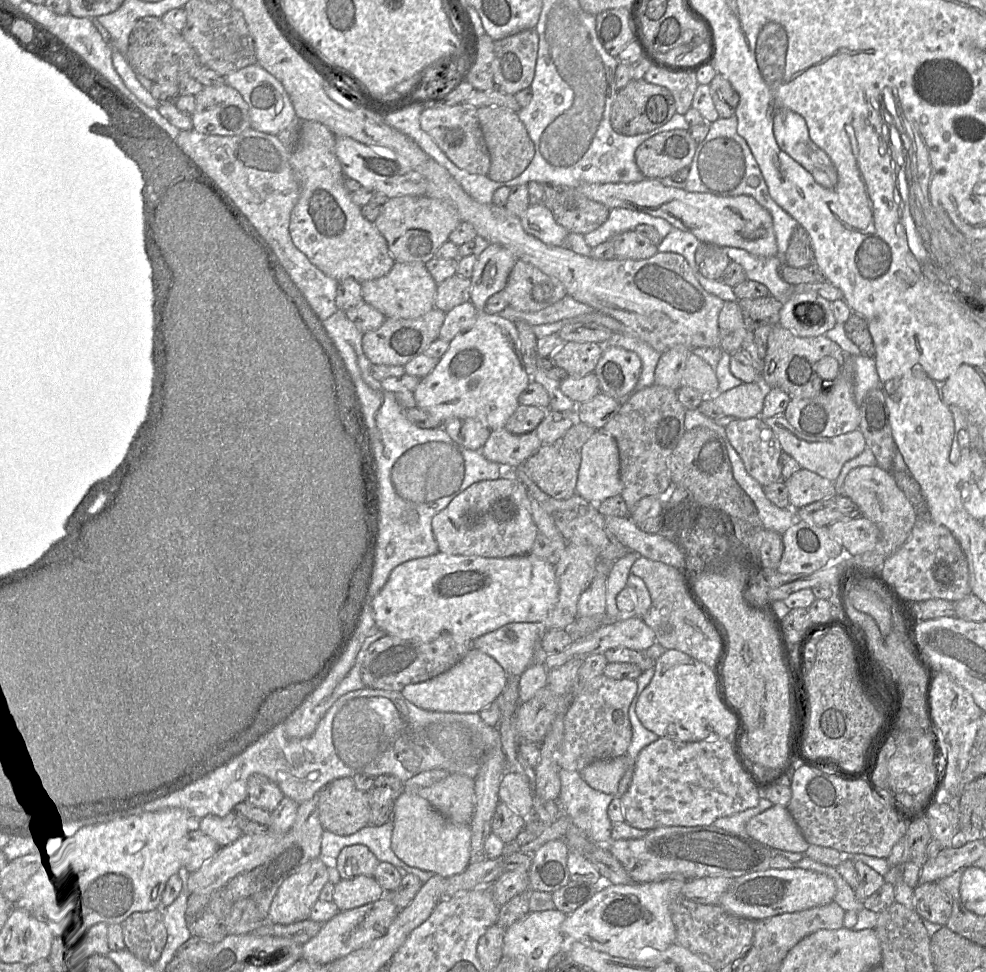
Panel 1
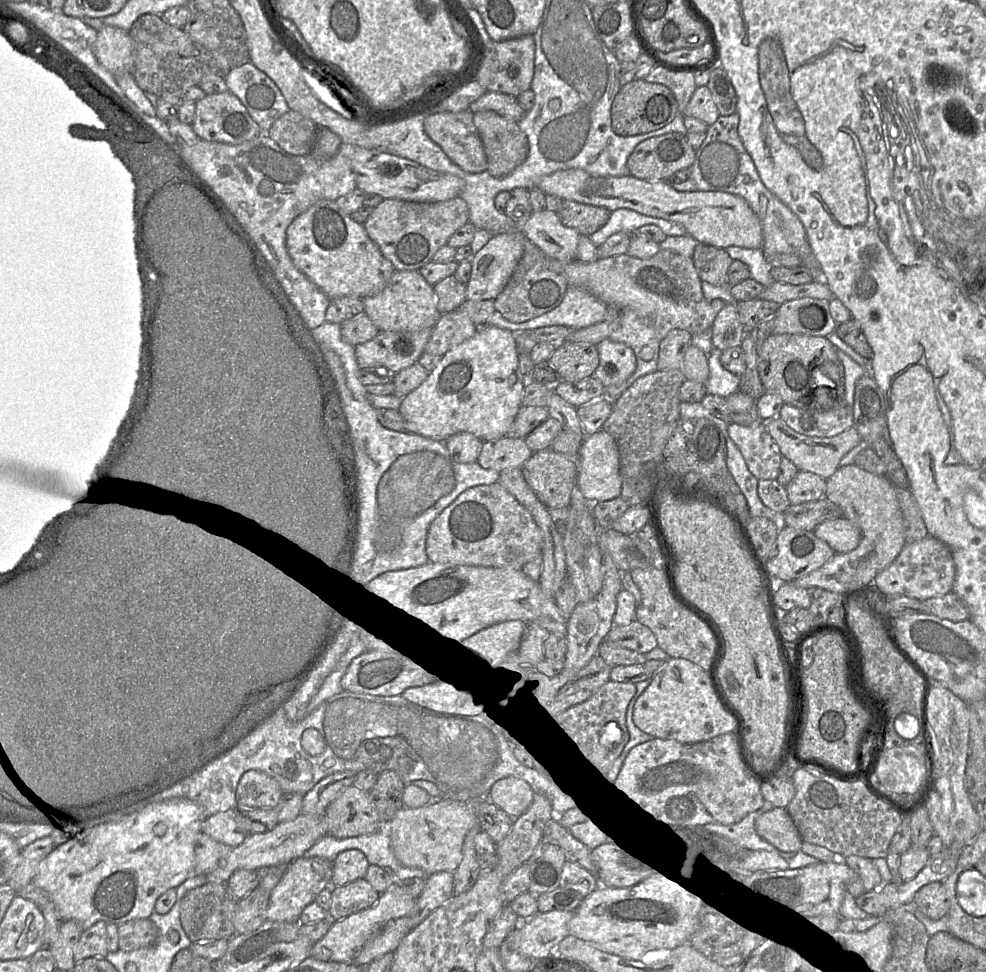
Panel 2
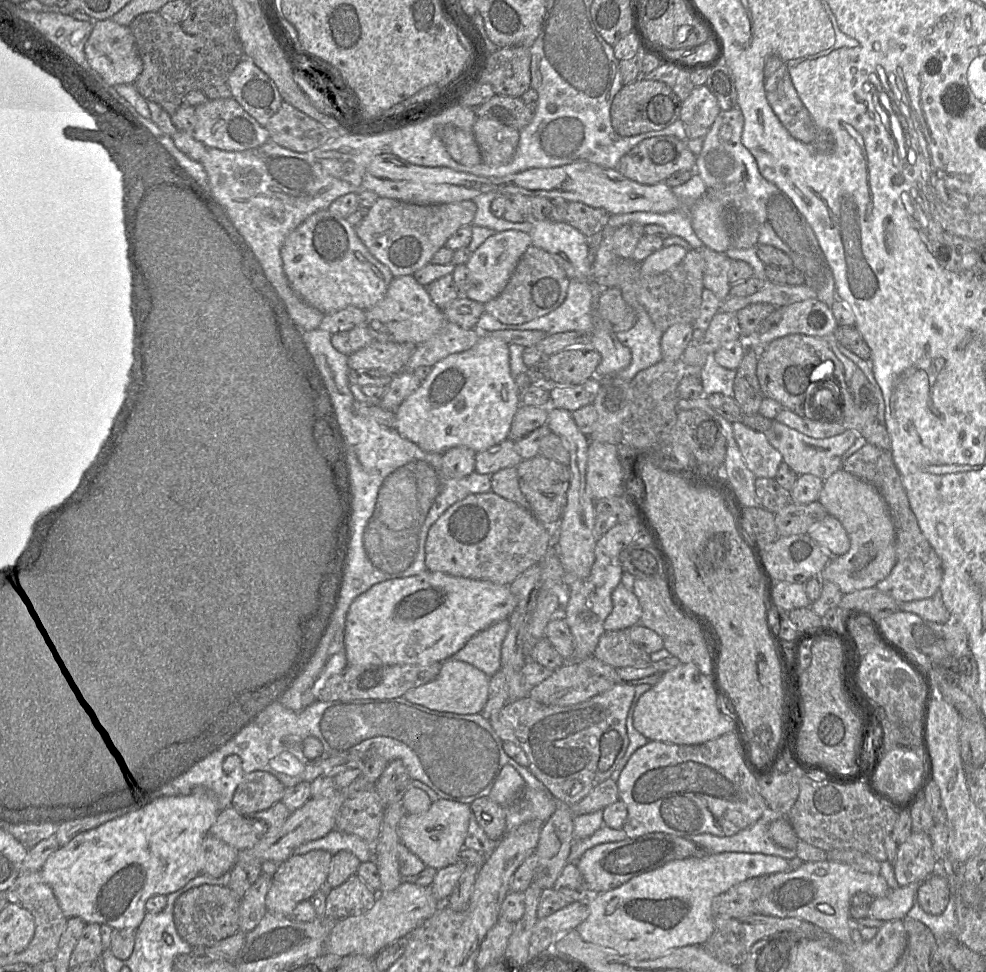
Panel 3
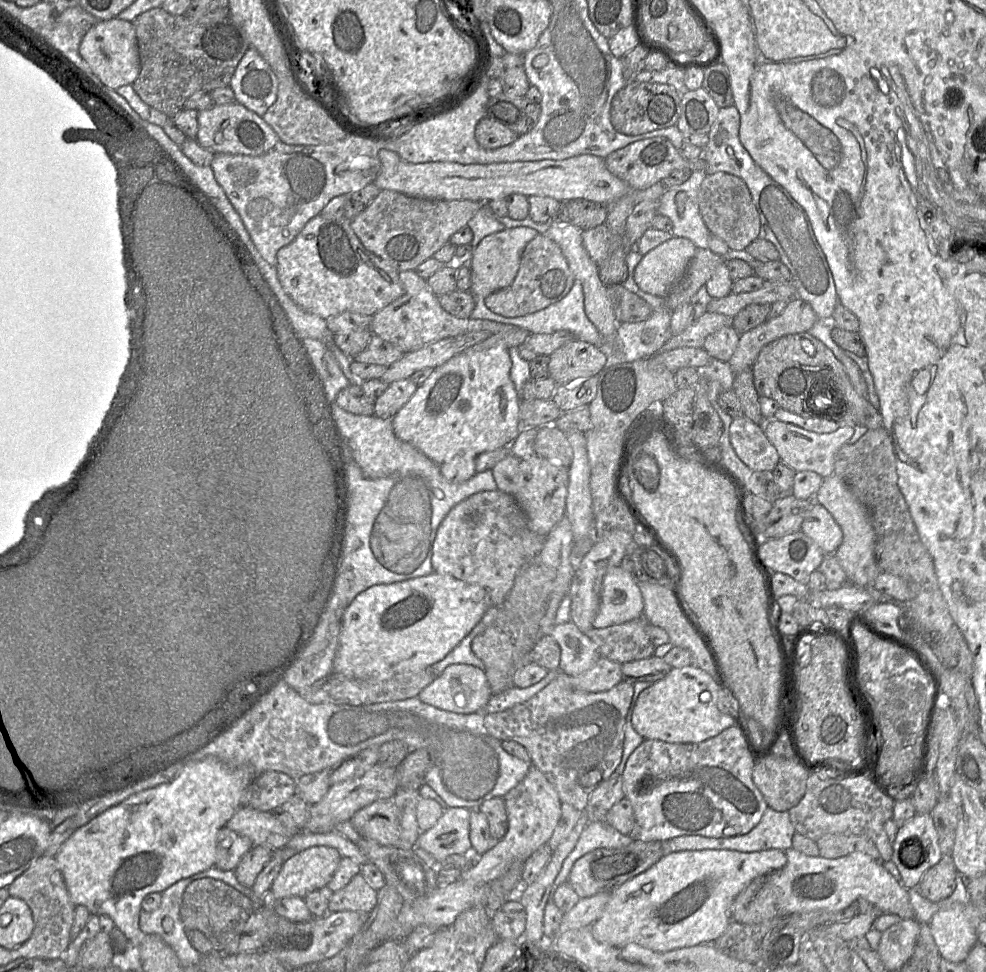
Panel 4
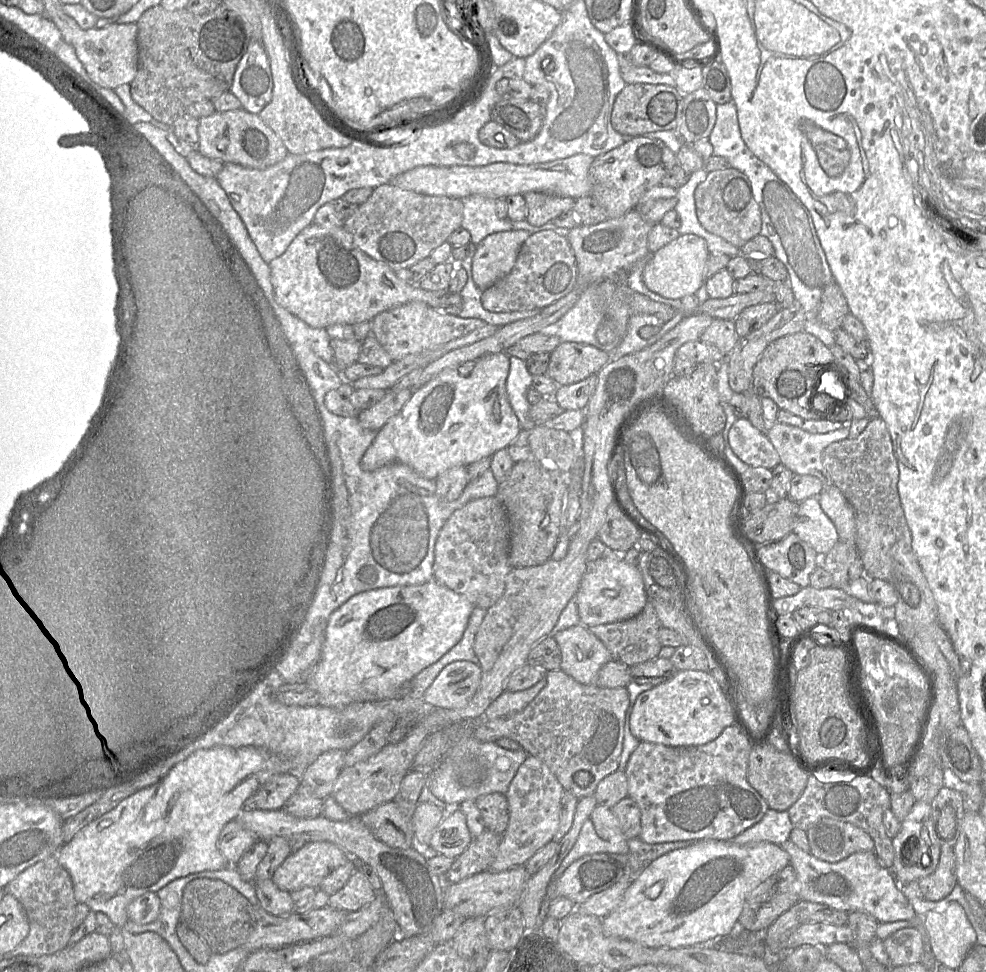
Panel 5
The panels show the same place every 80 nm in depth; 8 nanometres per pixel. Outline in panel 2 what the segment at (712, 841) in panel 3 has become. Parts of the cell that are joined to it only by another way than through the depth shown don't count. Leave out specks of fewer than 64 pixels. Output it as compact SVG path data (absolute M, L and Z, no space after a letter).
M765 801L763 806L753 812L747 814L742 820L731 825L722 825L716 823L708 823L700 827L701 831L709 831L721 837L727 838L734 845L749 849L749 850L762 850L775 853L783 857L786 861L791 860L797 852L783 852L775 846L768 843L761 838L755 830L755 821L763 813L772 810L774 806Z

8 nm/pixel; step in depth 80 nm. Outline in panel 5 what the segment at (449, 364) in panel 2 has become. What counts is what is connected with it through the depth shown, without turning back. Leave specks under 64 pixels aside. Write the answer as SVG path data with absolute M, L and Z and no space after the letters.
M506 352L486 355L459 368L447 368L423 387L412 392L401 411L382 427L361 459L361 468L374 471L391 463L411 467L420 476L435 480L441 473L455 466L468 467L497 451L507 449L518 437L521 426L506 393L510 360Z

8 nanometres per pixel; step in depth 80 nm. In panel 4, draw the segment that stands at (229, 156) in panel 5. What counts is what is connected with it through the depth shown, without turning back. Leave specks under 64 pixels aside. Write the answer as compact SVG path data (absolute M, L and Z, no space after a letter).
M237 101L229 104L214 104L198 113L199 144L214 154L239 154L260 156L270 151L280 140L273 129L256 113Z

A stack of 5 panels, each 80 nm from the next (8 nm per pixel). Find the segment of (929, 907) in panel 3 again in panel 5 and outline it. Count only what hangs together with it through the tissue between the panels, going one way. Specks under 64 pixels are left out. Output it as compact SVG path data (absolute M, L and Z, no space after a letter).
M942 844L935 870L919 880L919 889L926 899L938 901L948 896L956 884L956 863L953 847Z

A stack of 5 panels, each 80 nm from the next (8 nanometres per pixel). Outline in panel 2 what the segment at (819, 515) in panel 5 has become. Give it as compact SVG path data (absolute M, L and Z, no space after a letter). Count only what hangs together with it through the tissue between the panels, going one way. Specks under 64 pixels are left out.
M845 517L827 520L819 524L813 533L825 541L835 553L847 553L860 543L861 531Z

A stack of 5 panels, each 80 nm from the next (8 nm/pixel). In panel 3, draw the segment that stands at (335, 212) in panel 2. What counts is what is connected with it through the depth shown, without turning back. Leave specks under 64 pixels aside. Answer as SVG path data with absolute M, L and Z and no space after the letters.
M328 209L317 211L295 228L281 247L283 270L292 290L323 314L350 306L364 311L381 301L394 276L357 236L346 218Z

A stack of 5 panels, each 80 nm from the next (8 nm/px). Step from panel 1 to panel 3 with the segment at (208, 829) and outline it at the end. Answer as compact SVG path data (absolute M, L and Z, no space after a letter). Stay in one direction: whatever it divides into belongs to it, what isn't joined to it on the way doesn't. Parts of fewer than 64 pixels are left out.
M232 805L220 811L210 833L238 851L254 846L264 835L259 835L251 820Z

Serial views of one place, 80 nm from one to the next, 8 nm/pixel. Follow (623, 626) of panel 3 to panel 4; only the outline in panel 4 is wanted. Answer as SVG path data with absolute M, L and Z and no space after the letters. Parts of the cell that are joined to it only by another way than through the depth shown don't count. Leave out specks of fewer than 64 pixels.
M621 566L606 572L601 589L600 607L594 628L606 628L642 617L644 602L638 582Z

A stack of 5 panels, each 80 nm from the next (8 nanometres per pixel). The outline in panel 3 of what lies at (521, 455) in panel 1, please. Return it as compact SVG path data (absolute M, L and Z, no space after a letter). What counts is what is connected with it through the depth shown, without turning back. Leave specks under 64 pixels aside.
M507 438L487 450L476 453L475 471L492 475L507 467L517 467L522 460L516 451L516 441Z

